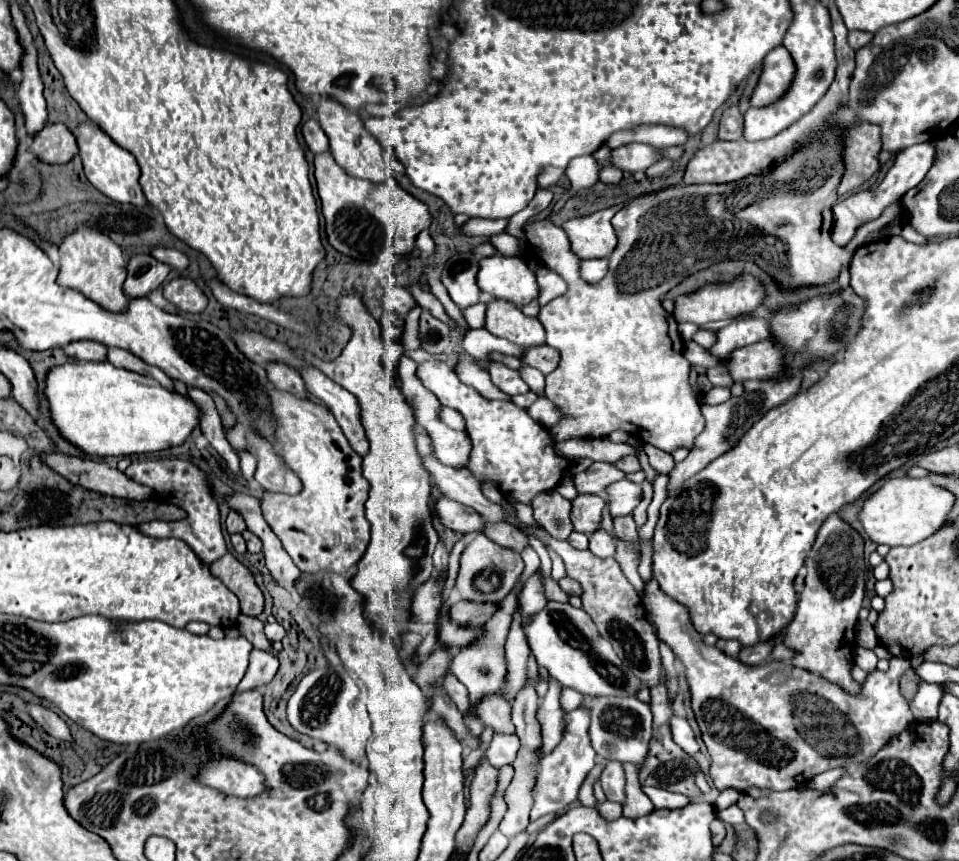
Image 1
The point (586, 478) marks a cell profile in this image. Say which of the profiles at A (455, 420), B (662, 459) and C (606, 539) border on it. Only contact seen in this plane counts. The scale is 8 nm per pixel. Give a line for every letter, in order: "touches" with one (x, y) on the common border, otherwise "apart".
A: apart
B: apart
C: apart

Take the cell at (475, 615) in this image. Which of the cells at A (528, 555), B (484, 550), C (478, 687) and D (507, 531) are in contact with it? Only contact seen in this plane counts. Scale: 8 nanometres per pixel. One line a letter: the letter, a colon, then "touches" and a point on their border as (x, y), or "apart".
A: apart
B: touches (479, 602)
C: touches (489, 617)
D: apart

